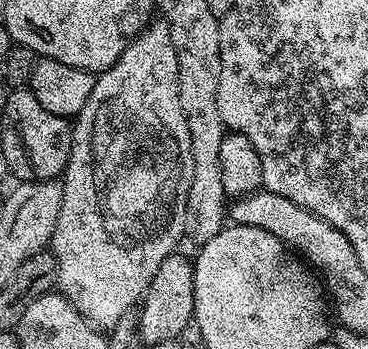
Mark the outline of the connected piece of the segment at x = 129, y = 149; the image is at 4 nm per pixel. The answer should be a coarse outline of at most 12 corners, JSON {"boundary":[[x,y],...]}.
{"boundary":[[170,26],[73,118],[57,292],[113,330],[192,187]]}

